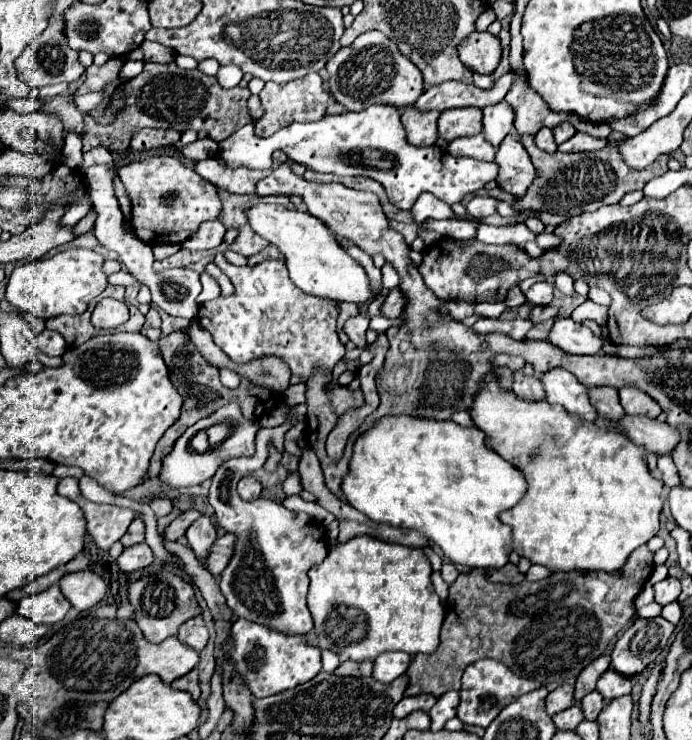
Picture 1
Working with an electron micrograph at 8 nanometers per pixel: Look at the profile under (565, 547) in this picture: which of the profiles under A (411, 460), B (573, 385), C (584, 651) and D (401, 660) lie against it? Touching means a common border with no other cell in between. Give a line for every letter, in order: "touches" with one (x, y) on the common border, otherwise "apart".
A: touches (519, 471)
B: touches (568, 411)
C: touches (626, 559)
D: apart

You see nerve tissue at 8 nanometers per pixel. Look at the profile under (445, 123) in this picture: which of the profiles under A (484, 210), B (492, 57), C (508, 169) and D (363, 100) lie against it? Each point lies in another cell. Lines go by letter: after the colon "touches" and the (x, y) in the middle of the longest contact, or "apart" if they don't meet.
A: apart
B: apart
C: apart
D: apart

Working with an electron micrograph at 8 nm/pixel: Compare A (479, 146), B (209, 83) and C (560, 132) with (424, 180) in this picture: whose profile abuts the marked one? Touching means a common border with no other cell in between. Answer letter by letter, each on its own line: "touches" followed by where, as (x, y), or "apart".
A: touches (469, 156)
B: touches (234, 132)
C: apart

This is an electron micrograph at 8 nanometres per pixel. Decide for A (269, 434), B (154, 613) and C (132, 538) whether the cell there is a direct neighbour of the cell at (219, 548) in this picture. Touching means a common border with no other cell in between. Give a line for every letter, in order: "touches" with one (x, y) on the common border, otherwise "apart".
A: touches (233, 554)
B: apart
C: apart

